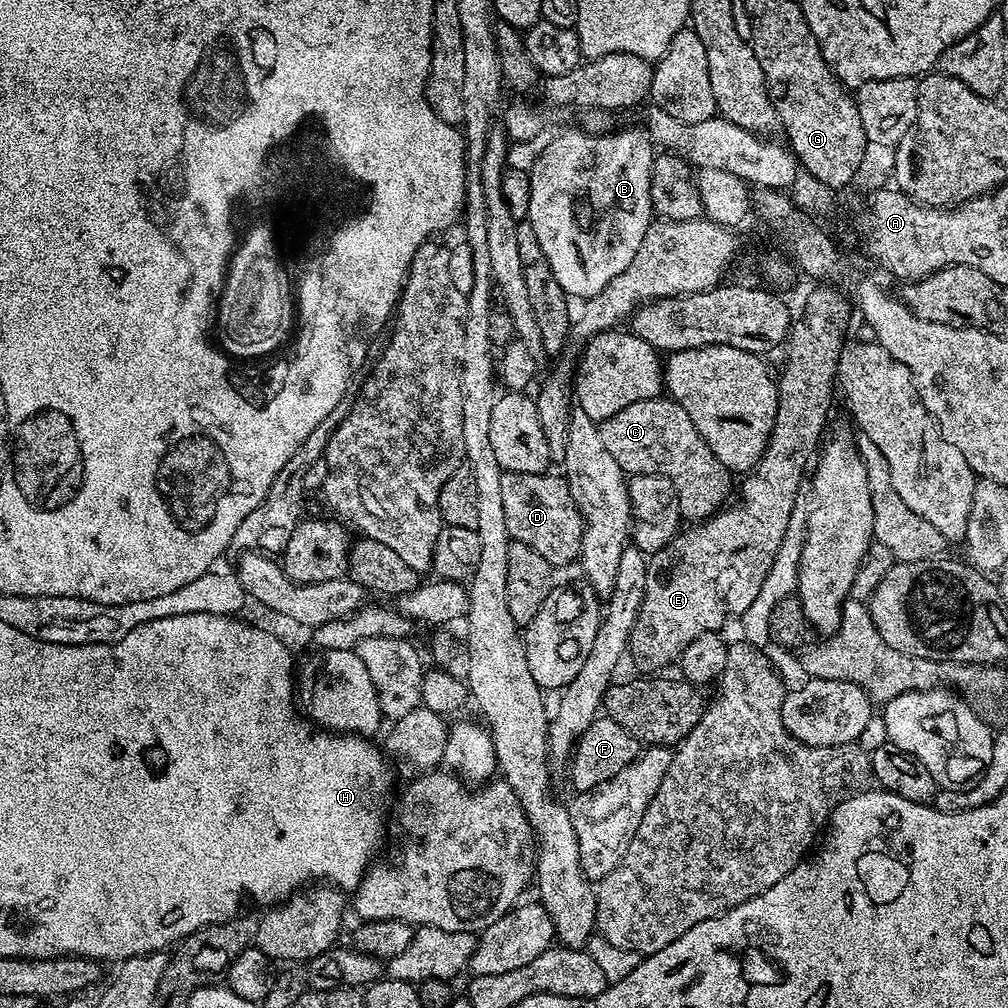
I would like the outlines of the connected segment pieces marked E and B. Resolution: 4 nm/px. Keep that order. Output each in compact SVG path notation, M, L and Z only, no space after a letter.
M836 286L814 288L816 289L809 294L808 301L804 304L804 317L801 320L799 317L789 331L786 341L788 365L785 366L784 373L778 376L780 393L774 430L770 434L762 458L755 468L743 477L744 485L741 488L739 485L740 501L706 520L685 527L677 532L670 543L662 546L662 550L648 556L644 605L640 607L636 625L632 628L632 636L628 639L628 652L652 668L675 665L686 646L690 646L690 642L694 642L698 634L720 632L731 616L739 618L746 610L750 610L754 598L758 598L758 590L762 590L762 582L766 582L766 574L770 574L770 566L774 564L778 546L782 546L786 526L790 526L790 518L797 511L796 499L800 496L800 483L803 480L805 483L806 473L825 435L828 411L832 408L832 384L834 388L838 380L836 367L840 365L840 351L846 346L844 331L847 333L850 328L848 296Z
M624 128L621 132L613 130L583 130L584 132L564 132L556 136L540 152L540 157L533 162L528 172L530 178L530 210L527 220L534 226L534 234L546 254L546 262L550 262L550 270L554 270L554 278L558 278L558 286L567 292L569 297L587 298L598 294L610 278L618 278L630 262L634 262L634 254L638 254L638 246L642 246L642 238L646 238L646 230L654 219L654 189L652 187L652 162L654 145L643 131L636 128Z

